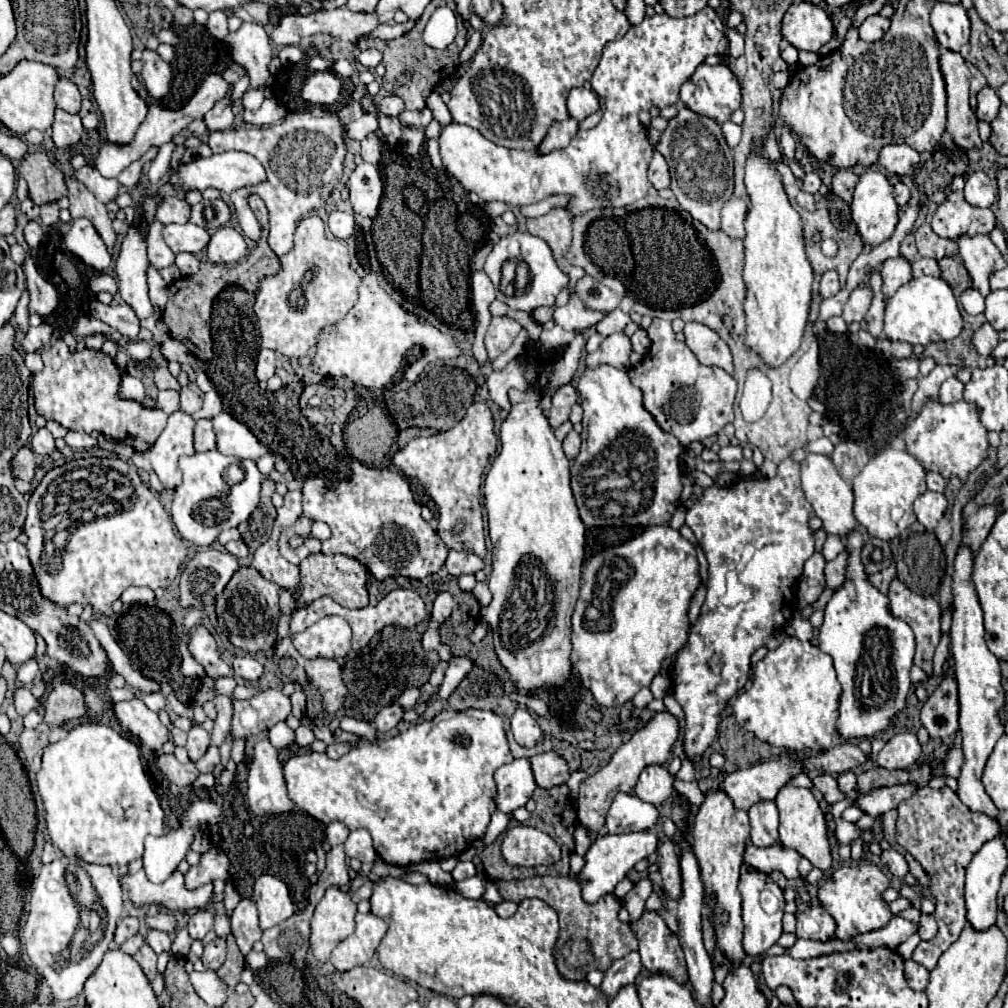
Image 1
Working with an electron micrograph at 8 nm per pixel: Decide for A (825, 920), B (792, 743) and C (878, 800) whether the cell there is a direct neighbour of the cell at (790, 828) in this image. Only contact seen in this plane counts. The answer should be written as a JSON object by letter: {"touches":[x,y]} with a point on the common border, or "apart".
{"A":"apart","B":"apart","C":"apart"}

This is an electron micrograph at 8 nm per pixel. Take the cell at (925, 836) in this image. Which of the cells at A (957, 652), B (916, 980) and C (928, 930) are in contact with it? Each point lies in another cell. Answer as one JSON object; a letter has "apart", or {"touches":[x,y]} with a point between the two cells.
{"A":{"touches":[972,809]},"B":{"touches":[920,964]},"C":{"touches":[937,929]}}

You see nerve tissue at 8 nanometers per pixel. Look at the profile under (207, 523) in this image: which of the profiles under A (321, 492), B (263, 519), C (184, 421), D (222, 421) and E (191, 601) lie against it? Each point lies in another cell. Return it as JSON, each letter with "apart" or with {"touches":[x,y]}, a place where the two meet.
{"A":"apart","B":{"touches":[259,499]},"C":{"touches":[181,470]},"D":{"touches":[227,455]},"E":{"touches":[202,548]}}

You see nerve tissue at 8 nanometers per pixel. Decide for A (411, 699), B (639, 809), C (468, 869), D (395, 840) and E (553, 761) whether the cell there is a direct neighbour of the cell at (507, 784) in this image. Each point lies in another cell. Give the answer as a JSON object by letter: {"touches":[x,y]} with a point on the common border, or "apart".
{"A":"apart","B":"apart","C":"apart","D":{"touches":[495,781]},"E":{"touches":[532,773]}}

